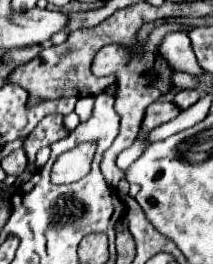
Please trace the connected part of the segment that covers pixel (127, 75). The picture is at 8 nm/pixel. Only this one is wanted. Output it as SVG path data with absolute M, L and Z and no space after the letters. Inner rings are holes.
M164 24L160 28L156 28L150 36L150 40L142 42L142 52L134 58L128 58L128 50L120 48L120 46L104 46L96 58L94 58L94 64L92 64L92 72L94 74L114 74L116 76L116 86L118 86L118 92L116 92L116 112L120 114L120 134L116 136L114 144L104 152L104 158L102 158L102 164L100 164L100 170L104 174L104 178L110 182L110 186L114 186L114 190L118 190L118 182L122 180L124 172L116 166L116 156L128 148L140 134L140 124L142 124L142 118L144 118L144 112L146 108L160 98L160 94L166 94L170 88L172 88L172 68L166 64L166 60L158 54L158 48L160 48L160 42L162 38L168 34L168 32L176 32L176 30L186 30L190 32L192 28L190 26L182 26L182 24ZM154 70L160 70L160 80L158 76L154 74Z

